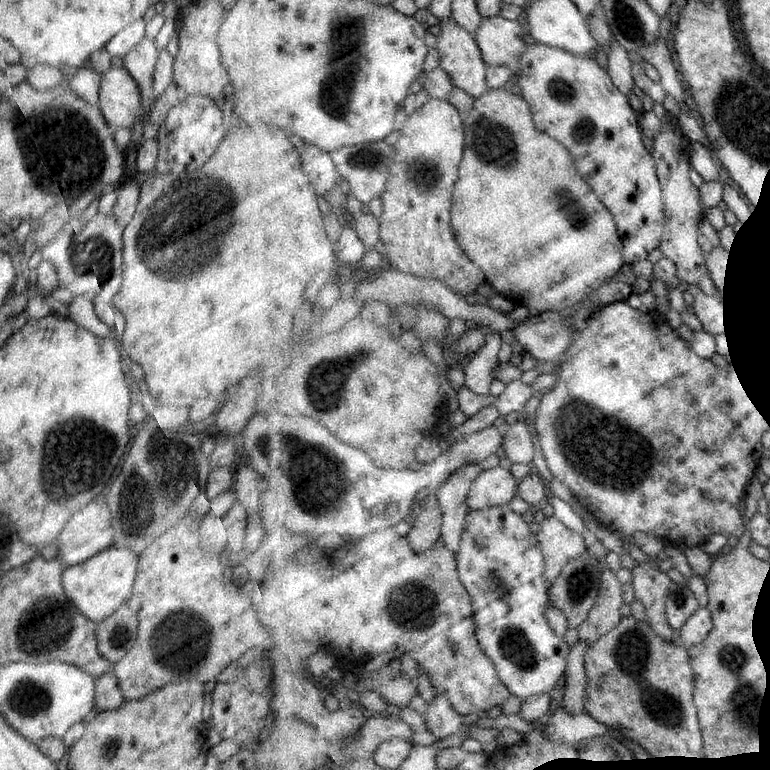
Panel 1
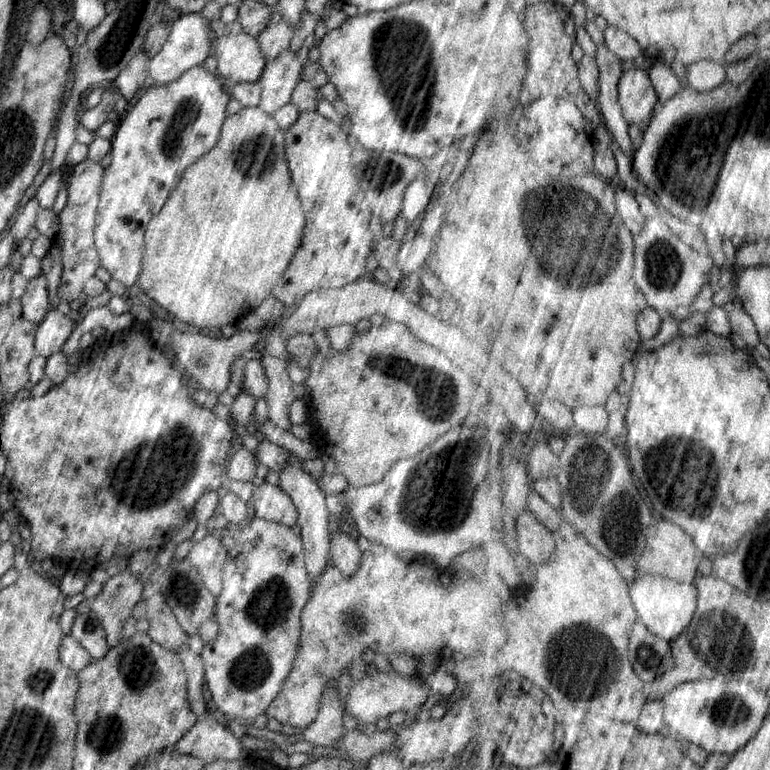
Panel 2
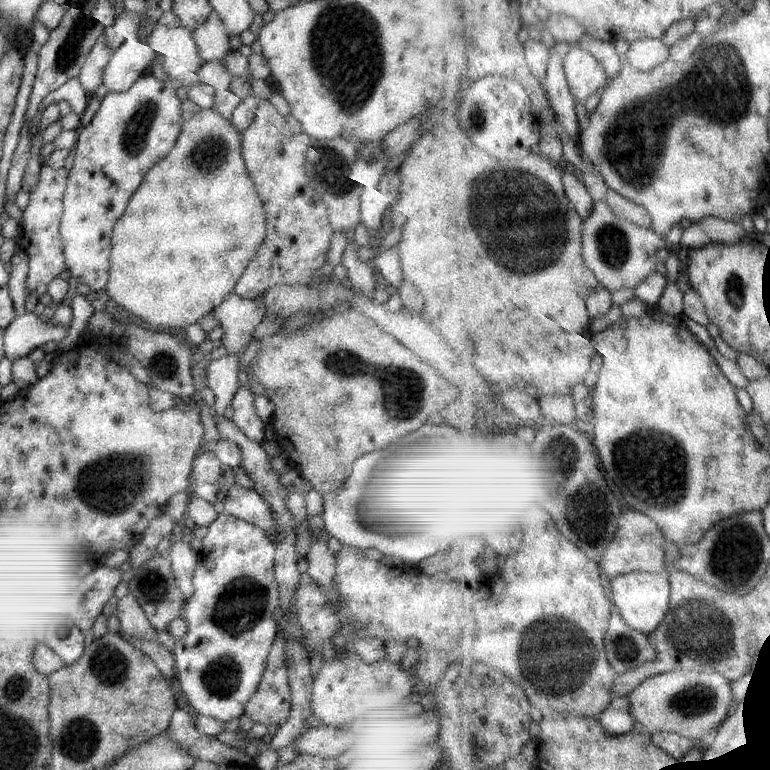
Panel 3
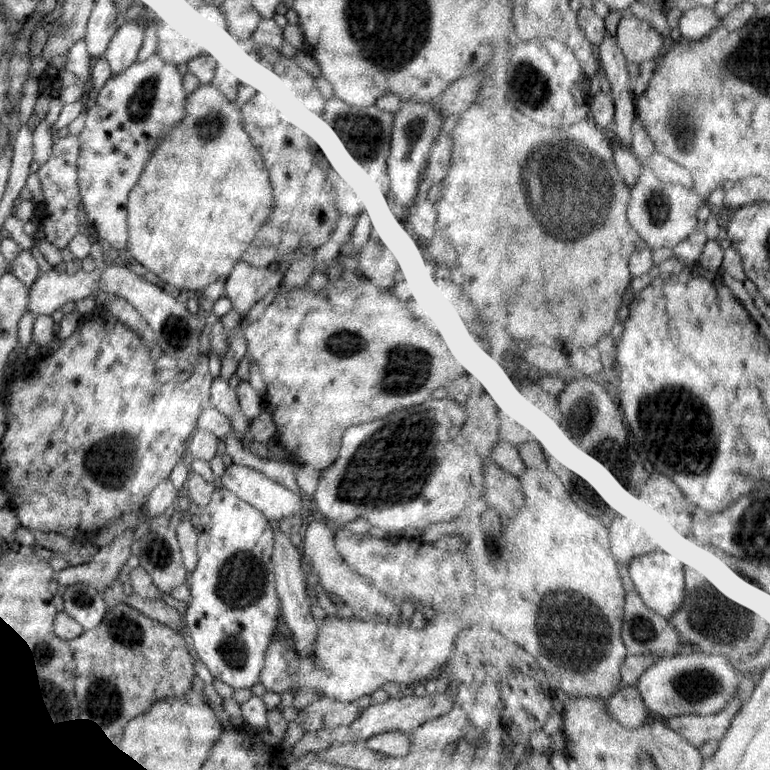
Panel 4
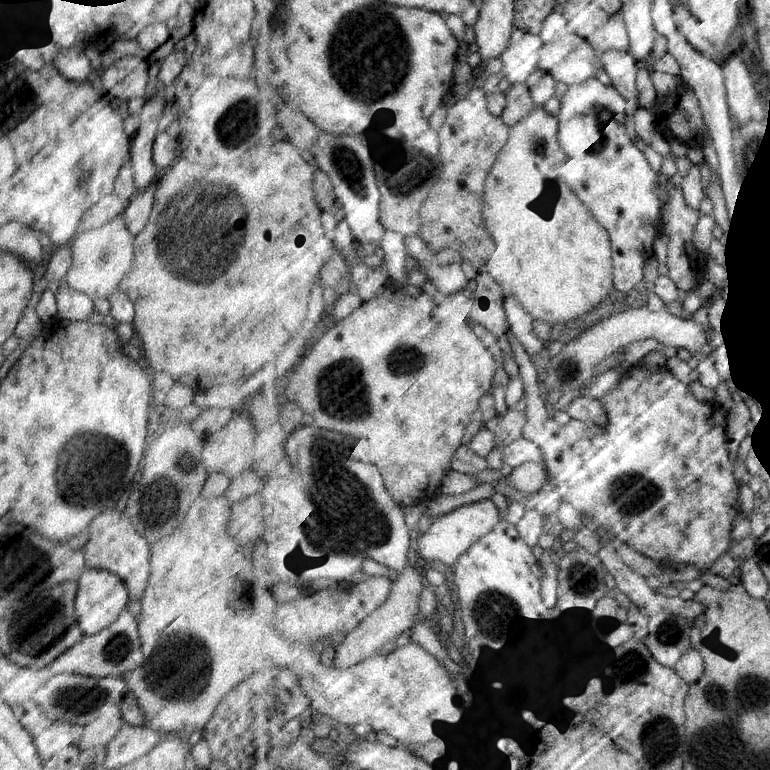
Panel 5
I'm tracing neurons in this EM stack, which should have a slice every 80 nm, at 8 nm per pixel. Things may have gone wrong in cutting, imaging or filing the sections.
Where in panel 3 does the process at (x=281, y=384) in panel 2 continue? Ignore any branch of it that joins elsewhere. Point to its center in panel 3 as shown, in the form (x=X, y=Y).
(x=244, y=418)

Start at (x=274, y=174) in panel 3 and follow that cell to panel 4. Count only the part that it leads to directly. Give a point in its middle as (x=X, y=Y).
(x=275, y=120)

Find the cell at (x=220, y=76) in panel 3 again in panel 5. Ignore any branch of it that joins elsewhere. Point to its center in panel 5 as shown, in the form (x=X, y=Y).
(x=519, y=102)

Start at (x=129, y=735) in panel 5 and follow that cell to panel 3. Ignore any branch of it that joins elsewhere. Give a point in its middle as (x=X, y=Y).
(x=617, y=720)

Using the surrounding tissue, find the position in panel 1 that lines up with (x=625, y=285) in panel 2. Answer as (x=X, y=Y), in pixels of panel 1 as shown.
(x=135, y=281)

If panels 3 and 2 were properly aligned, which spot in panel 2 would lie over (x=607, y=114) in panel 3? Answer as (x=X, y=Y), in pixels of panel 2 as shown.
(x=659, y=132)

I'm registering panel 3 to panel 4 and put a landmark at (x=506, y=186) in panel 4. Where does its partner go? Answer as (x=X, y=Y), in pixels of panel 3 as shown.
(x=453, y=216)

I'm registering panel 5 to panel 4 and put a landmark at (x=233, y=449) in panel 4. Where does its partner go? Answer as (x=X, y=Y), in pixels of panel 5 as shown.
(x=488, y=482)

